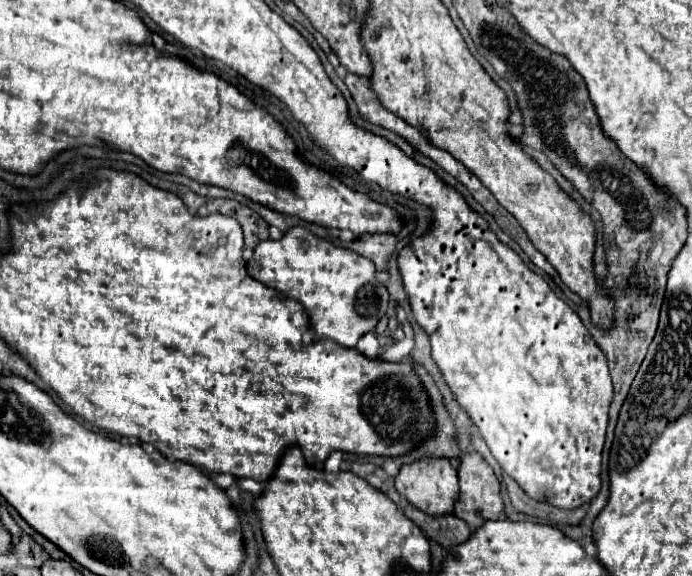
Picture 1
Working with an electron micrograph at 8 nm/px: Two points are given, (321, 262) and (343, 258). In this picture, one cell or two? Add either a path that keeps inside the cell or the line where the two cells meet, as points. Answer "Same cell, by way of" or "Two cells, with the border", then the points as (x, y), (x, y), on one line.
Same cell, by way of (332, 260)

